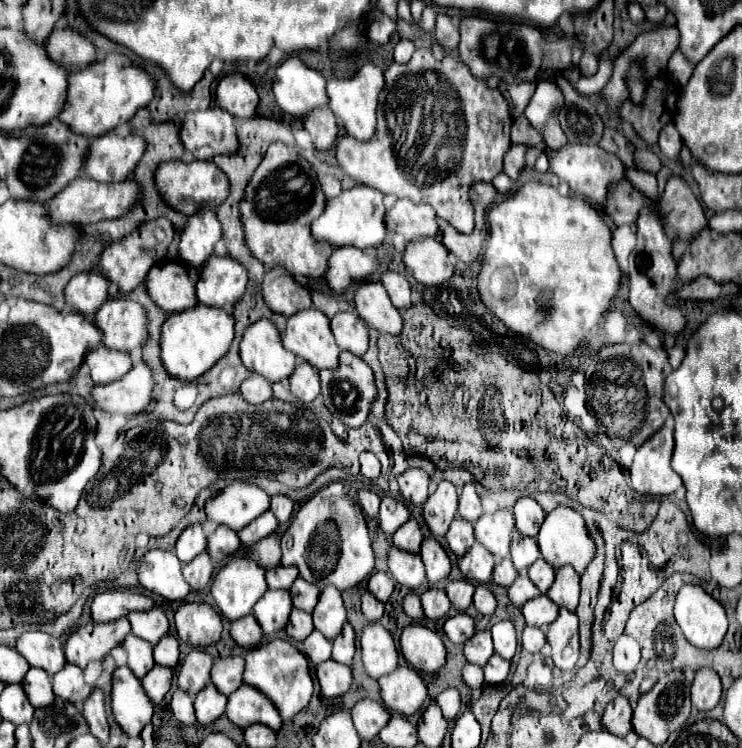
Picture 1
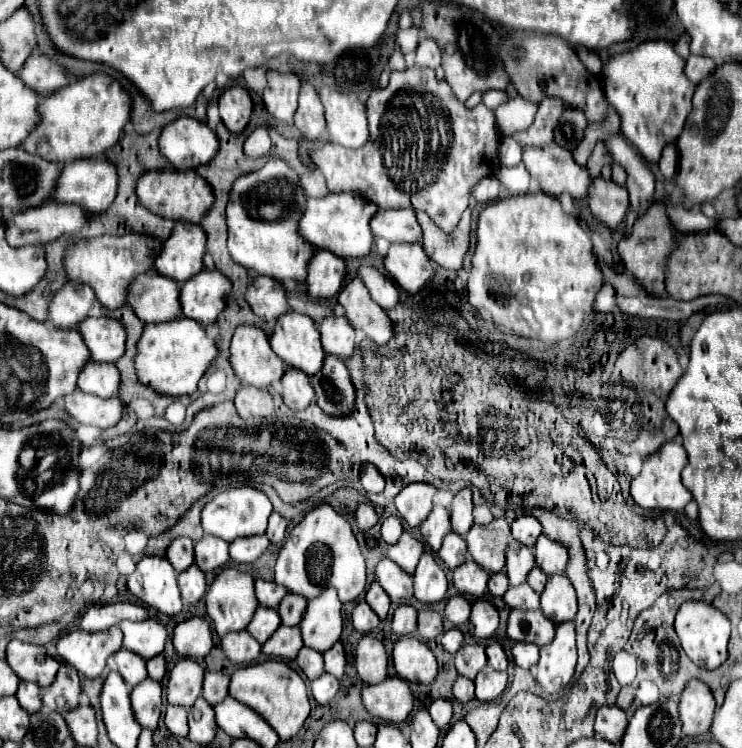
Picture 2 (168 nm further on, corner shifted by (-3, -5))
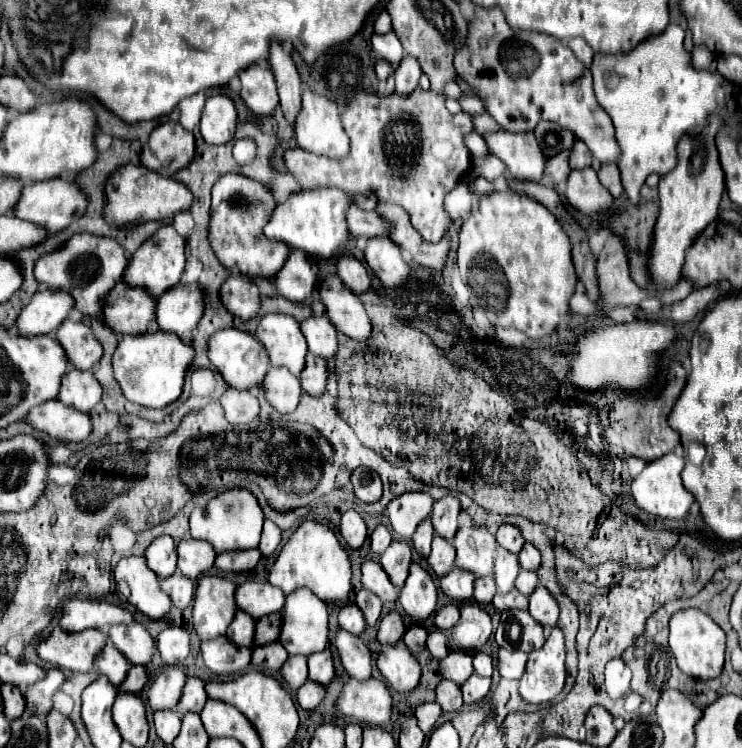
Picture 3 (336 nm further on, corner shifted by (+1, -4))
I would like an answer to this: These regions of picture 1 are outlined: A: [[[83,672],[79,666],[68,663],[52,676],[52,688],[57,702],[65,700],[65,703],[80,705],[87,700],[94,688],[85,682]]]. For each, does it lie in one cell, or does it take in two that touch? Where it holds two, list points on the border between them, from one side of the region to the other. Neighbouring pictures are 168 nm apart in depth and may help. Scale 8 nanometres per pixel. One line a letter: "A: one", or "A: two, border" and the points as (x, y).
A: one

